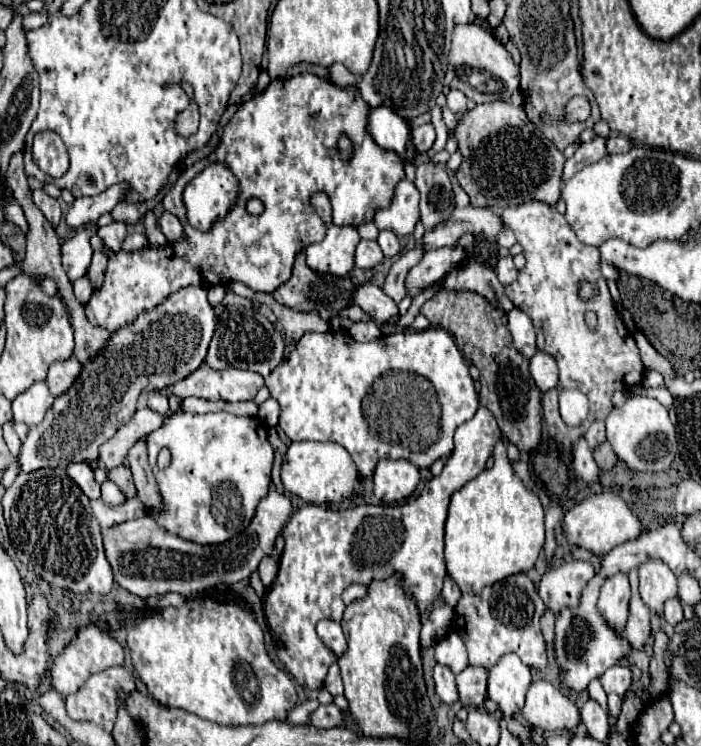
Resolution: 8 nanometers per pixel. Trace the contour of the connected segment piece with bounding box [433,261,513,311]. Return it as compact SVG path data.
M469 261L461 267L453 269L447 277L435 281L433 285L441 285L447 291L473 291L473 293L483 295L487 301L491 301L491 305L495 305L501 311L513 309L513 303L505 295L503 285L499 283L493 269L489 269L477 261L473 261L473 263Z

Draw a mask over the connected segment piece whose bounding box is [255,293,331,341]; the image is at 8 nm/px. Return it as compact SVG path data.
M255 293L255 301L269 305L269 309L277 315L277 321L283 327L285 339L297 341L303 333L311 333L311 331L323 333L323 331L331 329L329 323L319 319L315 313L299 313L299 311L293 311L293 309L273 301L271 293Z

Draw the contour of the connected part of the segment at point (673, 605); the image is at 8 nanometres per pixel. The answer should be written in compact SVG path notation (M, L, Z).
M675 597L675 599L669 599L667 603L665 603L665 621L669 623L669 625L677 625L677 623L681 623L683 621L683 607L681 607L681 601Z

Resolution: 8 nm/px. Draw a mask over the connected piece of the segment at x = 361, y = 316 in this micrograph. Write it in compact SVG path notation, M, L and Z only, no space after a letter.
M351 305L347 309L338 313L341 317L347 317L353 322L369 321L371 317L365 313L358 305Z

